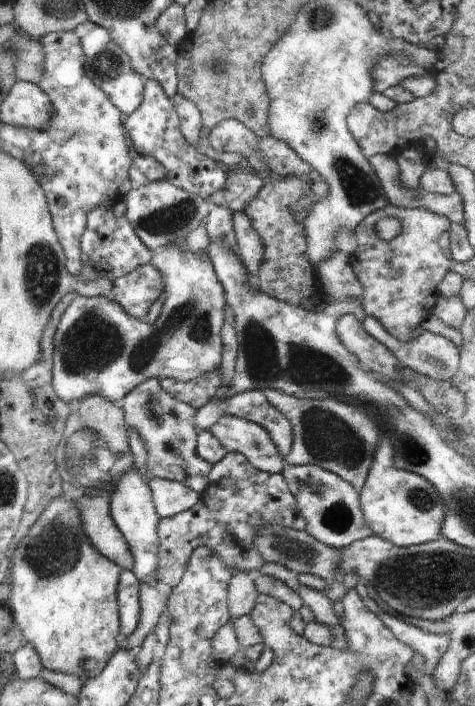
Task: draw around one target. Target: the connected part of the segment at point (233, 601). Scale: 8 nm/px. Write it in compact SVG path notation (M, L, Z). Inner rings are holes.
M238 573L231 576L227 588L227 608L230 620L249 615L256 604L259 593L256 590L254 576Z

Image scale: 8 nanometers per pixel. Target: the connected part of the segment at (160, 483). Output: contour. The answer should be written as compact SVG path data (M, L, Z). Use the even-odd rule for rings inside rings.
M151 477L148 483L151 499L160 518L171 517L191 509L200 500L200 494L181 482Z

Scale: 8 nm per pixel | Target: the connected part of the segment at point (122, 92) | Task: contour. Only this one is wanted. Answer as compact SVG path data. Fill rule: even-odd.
M86 22L74 31L79 36L86 57L85 74L87 77L92 79L92 82L104 91L108 100L120 112L131 115L143 101L145 82L132 68L130 58L115 42L112 42L108 30L103 26Z

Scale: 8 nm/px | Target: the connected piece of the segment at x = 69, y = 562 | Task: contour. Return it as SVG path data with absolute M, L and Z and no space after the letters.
M56 498L40 516L40 522L18 542L12 556L12 588L8 597L11 614L26 642L34 647L44 667L78 677L82 682L98 676L120 643L117 588L120 565L98 552L82 530L73 500Z

